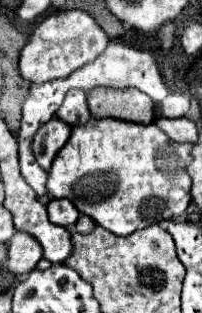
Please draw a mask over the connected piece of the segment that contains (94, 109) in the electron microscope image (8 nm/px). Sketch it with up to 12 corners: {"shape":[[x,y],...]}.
{"shape":[[97,87],[87,95],[95,119],[153,121],[153,101],[139,89]]}

